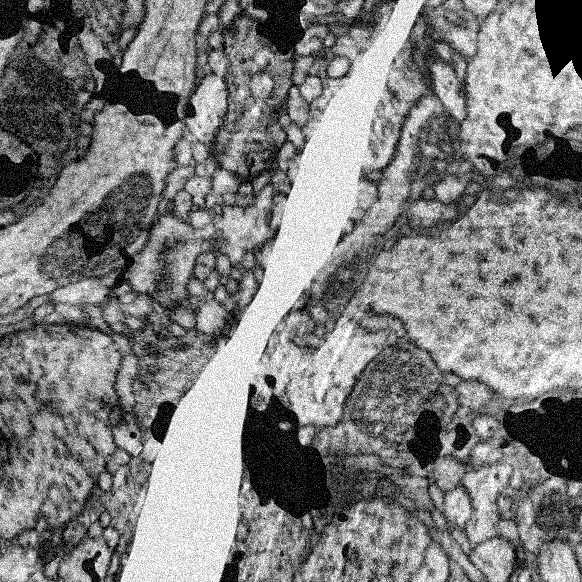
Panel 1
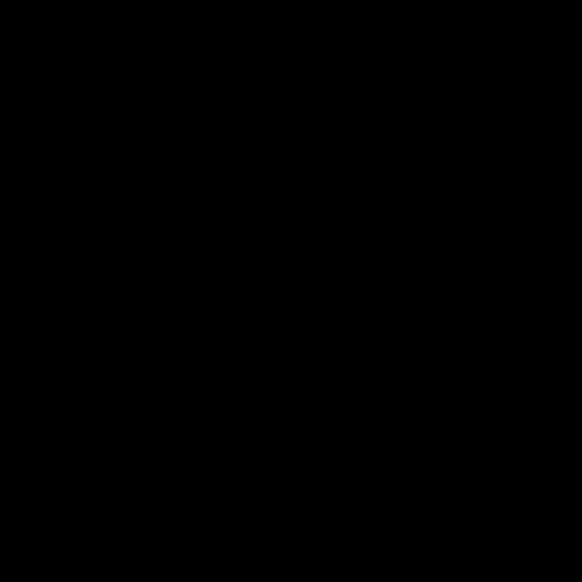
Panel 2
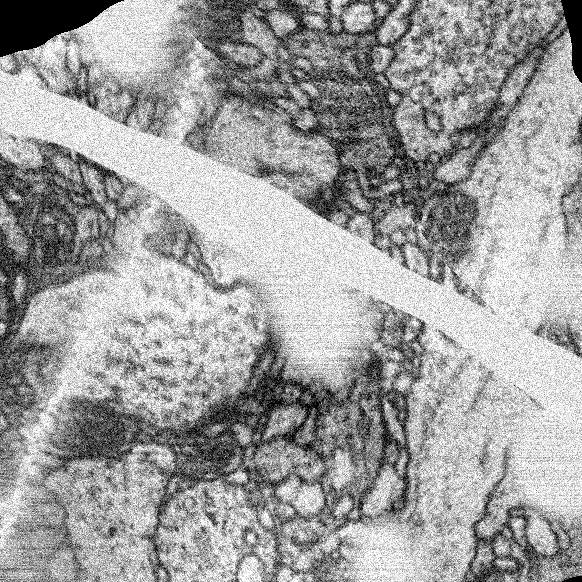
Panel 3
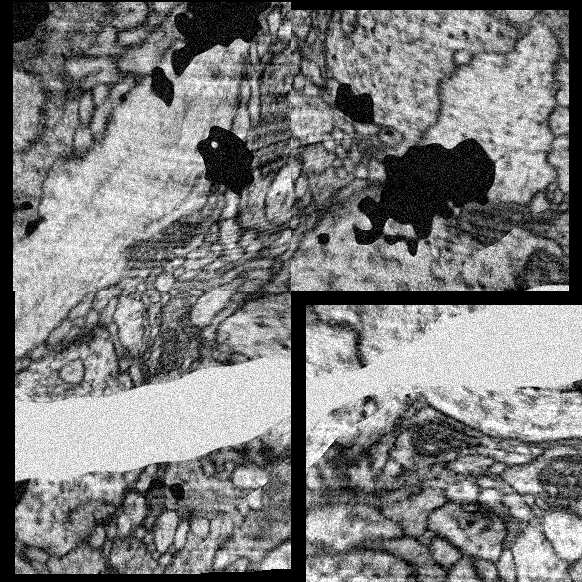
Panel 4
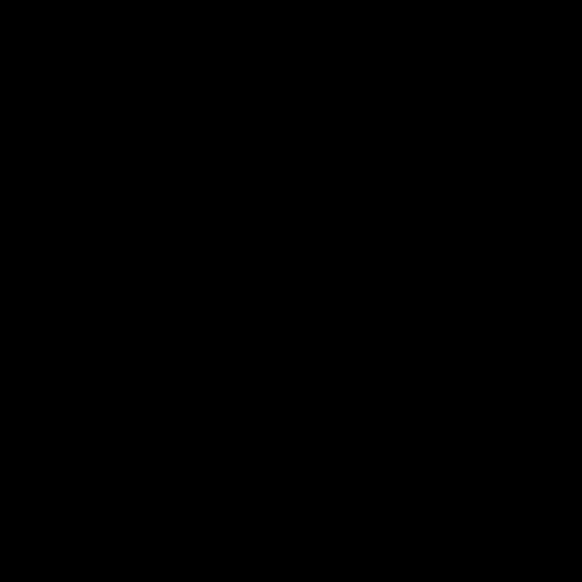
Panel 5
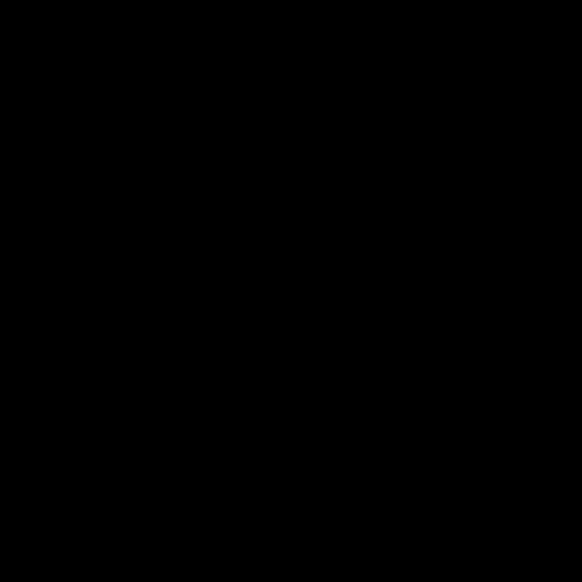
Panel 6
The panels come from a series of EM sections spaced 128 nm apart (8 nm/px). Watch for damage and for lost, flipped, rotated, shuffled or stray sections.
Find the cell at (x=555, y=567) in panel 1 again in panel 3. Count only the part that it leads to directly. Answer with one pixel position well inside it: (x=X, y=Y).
(x=21, y=150)

